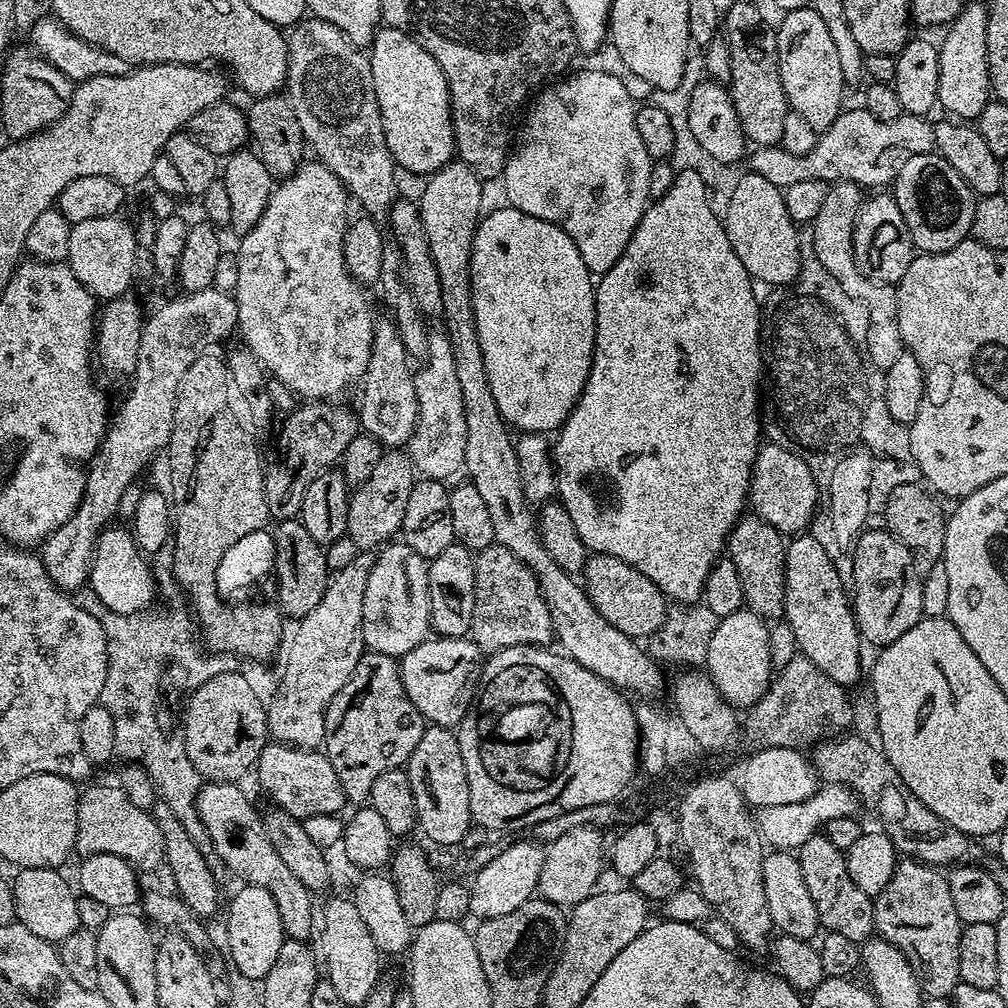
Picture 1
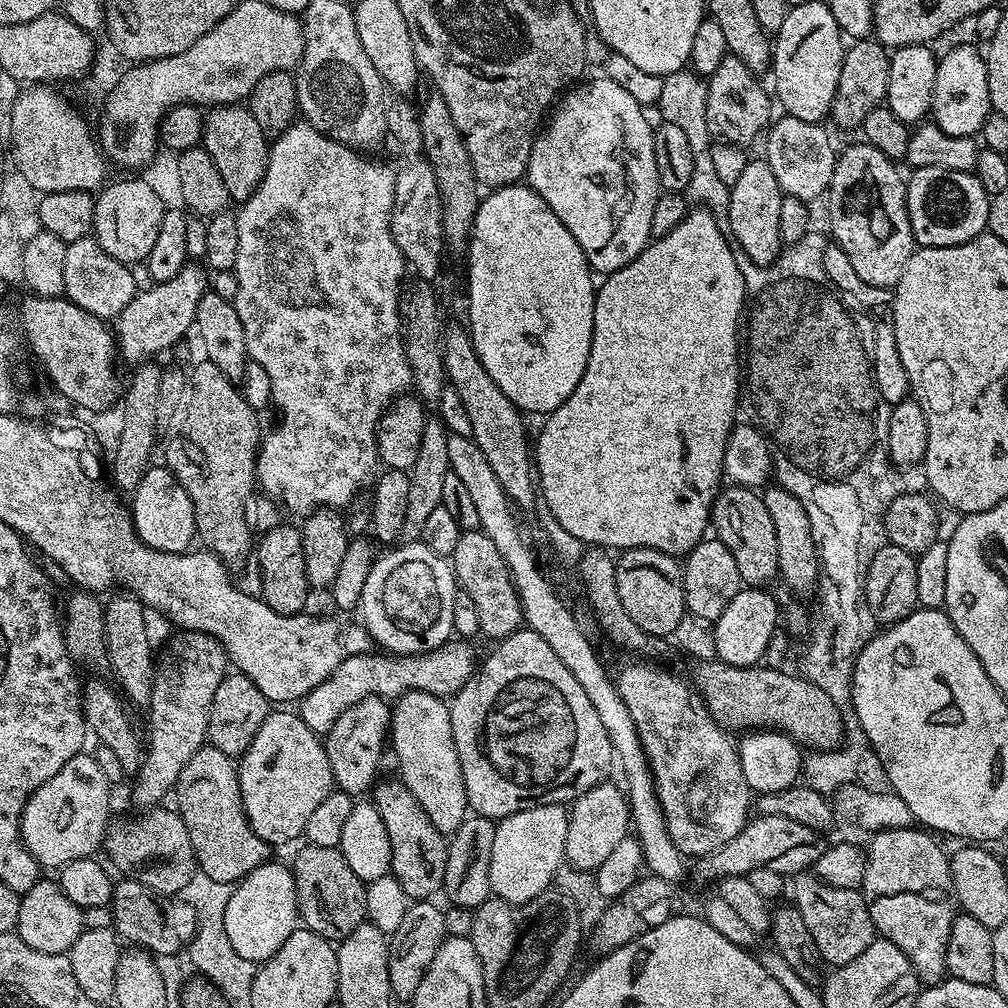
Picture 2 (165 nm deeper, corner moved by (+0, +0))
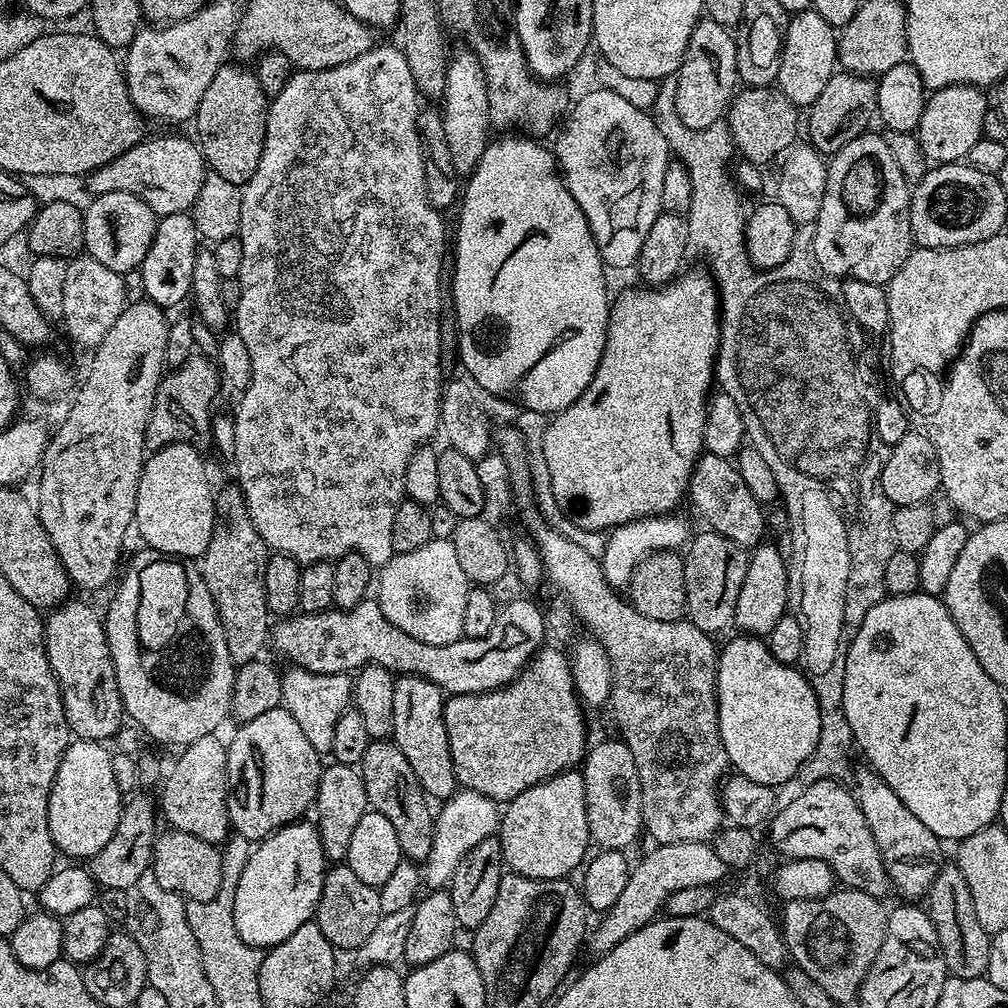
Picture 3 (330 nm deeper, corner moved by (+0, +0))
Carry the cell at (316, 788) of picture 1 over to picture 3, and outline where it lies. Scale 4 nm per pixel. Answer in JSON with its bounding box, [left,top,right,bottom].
[227,706,322,842]

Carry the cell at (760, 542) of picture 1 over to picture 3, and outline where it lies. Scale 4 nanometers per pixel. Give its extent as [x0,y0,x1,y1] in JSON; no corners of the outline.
[687,452,765,550]

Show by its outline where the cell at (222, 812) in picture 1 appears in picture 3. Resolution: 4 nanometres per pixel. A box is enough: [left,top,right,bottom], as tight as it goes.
[158,734,230,845]

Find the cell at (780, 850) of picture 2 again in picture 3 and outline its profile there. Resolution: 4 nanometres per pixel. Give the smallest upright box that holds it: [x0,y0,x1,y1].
[770,780,890,898]

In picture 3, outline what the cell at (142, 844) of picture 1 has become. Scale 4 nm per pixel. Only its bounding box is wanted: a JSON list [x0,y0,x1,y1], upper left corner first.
[150,830,224,902]

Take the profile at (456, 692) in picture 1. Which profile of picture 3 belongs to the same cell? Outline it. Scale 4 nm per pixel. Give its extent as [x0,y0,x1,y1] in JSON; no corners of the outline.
[280,666,353,753]

